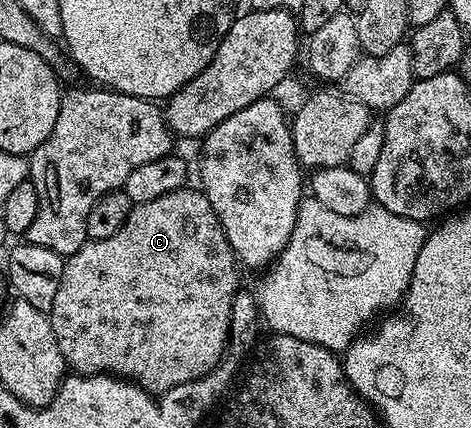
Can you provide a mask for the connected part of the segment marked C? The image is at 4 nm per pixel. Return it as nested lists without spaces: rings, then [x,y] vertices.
[[[184,187],[161,195],[161,199],[149,199],[149,203],[132,204],[129,217],[119,231],[109,235],[109,239],[88,239],[73,256],[66,258],[61,271],[61,283],[57,283],[57,295],[53,295],[53,307],[49,314],[57,347],[61,347],[64,366],[72,374],[84,377],[110,375],[134,381],[148,393],[161,394],[181,383],[196,381],[213,371],[227,352],[231,333],[231,308],[239,285],[239,273],[235,270],[237,258],[223,234],[221,223],[209,203],[207,194],[198,188]]]

